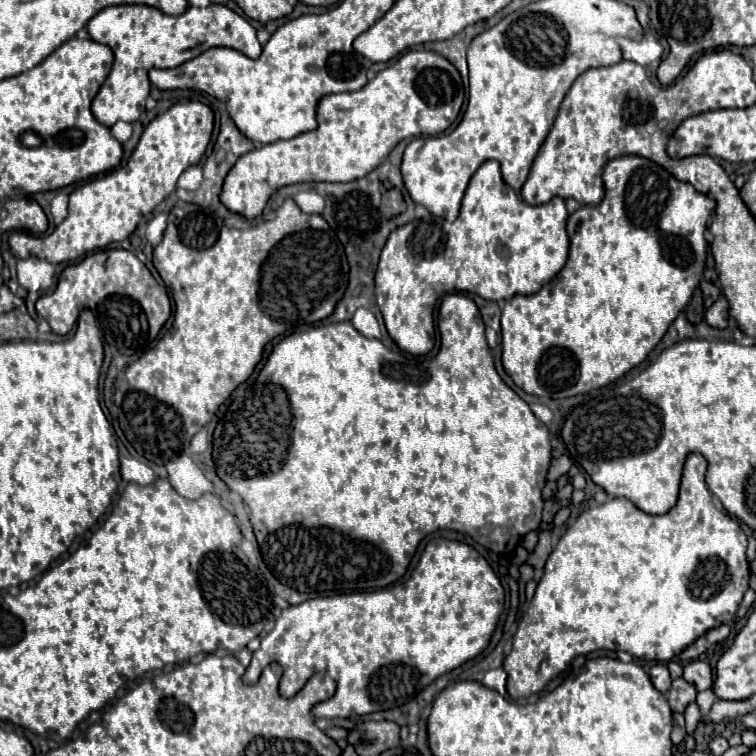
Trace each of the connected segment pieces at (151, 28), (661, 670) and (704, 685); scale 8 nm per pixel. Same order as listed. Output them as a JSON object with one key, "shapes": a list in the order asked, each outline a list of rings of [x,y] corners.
{"shapes":[[[[114,5],[98,11],[88,21],[86,29],[94,41],[106,43],[114,53],[112,71],[92,101],[94,117],[106,127],[112,127],[116,121],[134,123],[142,115],[146,97],[150,93],[148,71],[152,67],[178,67],[198,53],[188,49],[230,47],[250,59],[258,59],[262,53],[256,39],[256,29],[244,17],[224,5],[210,5],[206,9],[188,7],[188,11],[182,15],[166,15],[150,5]]],[[[656,663],[650,667],[650,679],[654,683],[654,687],[660,691],[660,693],[666,693],[672,679],[670,679],[670,673],[668,673],[668,667],[664,663]]],[[[690,661],[684,665],[684,679],[692,683],[698,691],[712,687],[712,667],[708,661]]]]}

